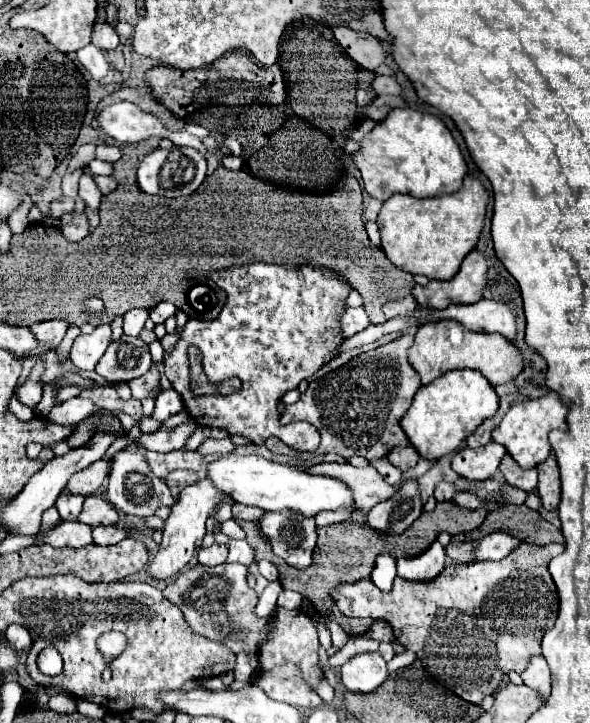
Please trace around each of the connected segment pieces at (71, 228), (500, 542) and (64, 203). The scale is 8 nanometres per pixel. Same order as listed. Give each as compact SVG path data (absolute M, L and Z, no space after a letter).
M81 215L79 219L75 219L71 225L61 225L61 233L63 237L70 242L79 242L87 235L87 217Z
M493 533L483 537L481 541L477 541L477 547L473 549L473 561L499 561L505 555L509 555L509 551L513 551L519 545L519 539L513 539L511 535L505 533Z
M57 199L57 201L51 203L51 213L49 213L49 217L57 217L57 219L59 219L63 213L71 211L73 205L75 205L73 199Z

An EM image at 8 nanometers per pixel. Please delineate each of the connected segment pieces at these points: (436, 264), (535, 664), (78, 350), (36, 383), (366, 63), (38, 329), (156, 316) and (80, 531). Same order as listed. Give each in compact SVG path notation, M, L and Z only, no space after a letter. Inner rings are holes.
M465 177L463 187L451 195L439 195L429 199L417 199L409 195L391 195L377 217L381 231L381 247L387 259L411 275L425 275L429 279L453 279L459 271L463 259L475 249L487 207L485 187L473 179Z
M533 657L529 667L521 673L523 683L535 691L541 691L545 697L551 691L551 679L549 679L549 665L545 657Z
M103 324L97 327L91 335L79 335L73 341L71 347L71 361L79 371L91 371L95 369L97 361L103 357L109 341L111 341L112 327L110 324Z
M39 363L39 365L31 371L31 377L25 381L25 385L21 385L21 387L15 391L17 399L19 399L23 405L31 407L31 409L35 409L37 403L41 401L41 381L39 381L39 373L43 373L43 363Z
M335 27L333 33L339 45L351 55L357 65L375 71L379 65L385 63L385 49L381 47L381 41L377 37L349 31L347 27Z
M45 321L45 323L37 323L31 325L31 333L45 345L49 345L51 349L57 349L59 343L63 341L65 333L67 333L67 323L65 321Z
M159 303L155 309L151 309L149 317L153 319L153 323L165 323L169 317L175 317L177 307L173 303Z
M63 521L53 531L49 531L45 543L49 543L51 547L83 547L93 543L91 531L93 527L81 521L73 521L73 523Z

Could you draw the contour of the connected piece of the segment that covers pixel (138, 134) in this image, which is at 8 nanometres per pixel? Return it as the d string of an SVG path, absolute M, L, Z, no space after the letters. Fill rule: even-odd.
M119 101L119 103L107 105L99 113L99 129L121 145L139 143L149 137L159 137L159 139L169 139L175 147L193 147L205 159L209 159L207 147L203 145L201 139L189 133L169 131L157 115L141 109L137 103L131 103L131 101Z

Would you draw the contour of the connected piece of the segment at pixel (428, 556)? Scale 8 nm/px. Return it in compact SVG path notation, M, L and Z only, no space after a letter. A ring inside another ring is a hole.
M435 541L425 555L419 555L417 559L399 559L397 561L397 575L401 575L407 581L413 583L429 583L433 581L439 573L443 573L447 563L447 553L445 547Z

